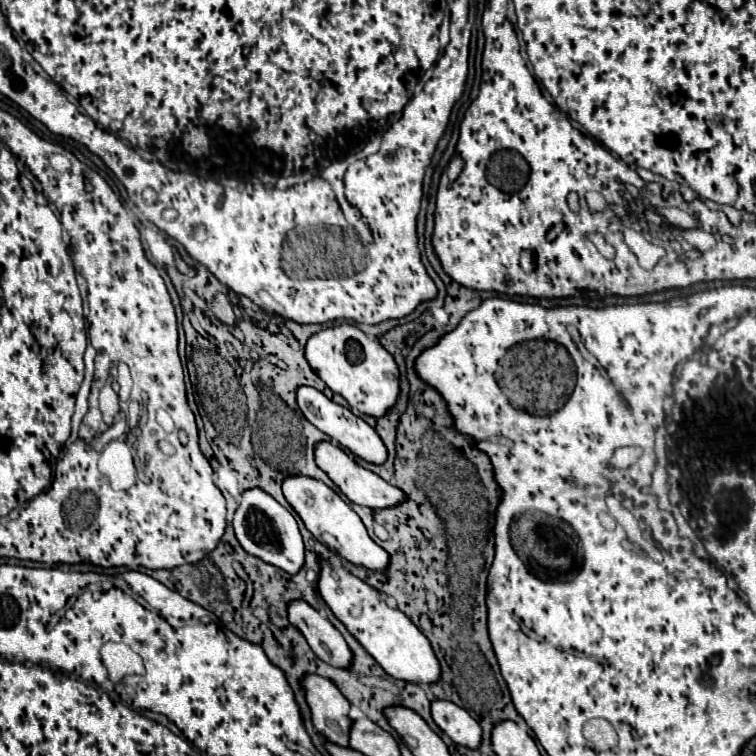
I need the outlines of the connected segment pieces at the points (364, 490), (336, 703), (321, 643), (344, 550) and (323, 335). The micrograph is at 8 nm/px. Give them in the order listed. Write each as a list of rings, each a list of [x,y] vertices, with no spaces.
[[[320,441],[314,445],[314,459],[316,465],[338,485],[338,489],[356,505],[362,507],[370,507],[370,509],[384,509],[384,507],[392,507],[398,505],[400,501],[406,499],[406,495],[396,489],[394,485],[390,485],[388,481],[384,481],[382,477],[378,477],[376,473],[360,467],[352,457],[348,457],[338,445],[330,443],[330,441]]]
[[[306,673],[300,679],[300,685],[304,689],[314,727],[332,743],[348,747],[348,727],[352,723],[348,717],[350,703],[326,677]]]
[[[294,599],[288,603],[288,619],[306,637],[308,645],[322,661],[334,667],[350,665],[352,653],[340,631],[304,599]]]
[[[292,475],[292,477],[286,477],[282,481],[282,493],[284,493],[286,501],[292,505],[292,509],[300,515],[300,519],[306,525],[306,529],[320,543],[324,543],[328,549],[336,551],[338,555],[342,555],[350,563],[362,565],[366,569],[372,569],[372,571],[386,569],[386,565],[388,565],[388,553],[368,537],[366,527],[360,521],[360,517],[328,485],[324,485],[322,481],[316,481],[312,477]]]
[[[336,325],[314,333],[306,343],[306,361],[316,375],[338,395],[342,395],[352,409],[380,417],[394,403],[398,389],[398,367],[392,355],[372,337],[354,325]]]

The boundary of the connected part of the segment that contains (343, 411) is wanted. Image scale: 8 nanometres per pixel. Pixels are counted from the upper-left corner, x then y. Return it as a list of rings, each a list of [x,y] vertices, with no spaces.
[[[298,387],[296,389],[296,401],[300,411],[304,413],[304,417],[318,427],[320,431],[324,431],[328,437],[336,439],[342,447],[348,447],[354,455],[370,461],[370,463],[384,463],[386,461],[386,447],[382,443],[382,439],[378,437],[378,433],[358,415],[354,415],[350,409],[336,405],[334,401],[330,401],[322,391],[314,389],[314,387]]]

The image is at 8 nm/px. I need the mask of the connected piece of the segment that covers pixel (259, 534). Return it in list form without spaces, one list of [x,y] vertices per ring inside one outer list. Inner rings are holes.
[[[260,487],[246,489],[242,493],[242,501],[234,513],[232,527],[238,543],[250,555],[260,557],[262,561],[276,565],[288,573],[296,573],[304,563],[304,543],[298,531],[298,523],[288,509],[284,509],[274,497],[270,497]]]

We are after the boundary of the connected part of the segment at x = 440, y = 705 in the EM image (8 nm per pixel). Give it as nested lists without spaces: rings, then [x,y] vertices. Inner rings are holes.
[[[434,699],[430,705],[434,723],[458,745],[476,749],[482,739],[482,729],[476,719],[468,715],[466,709],[454,705],[452,701]]]

